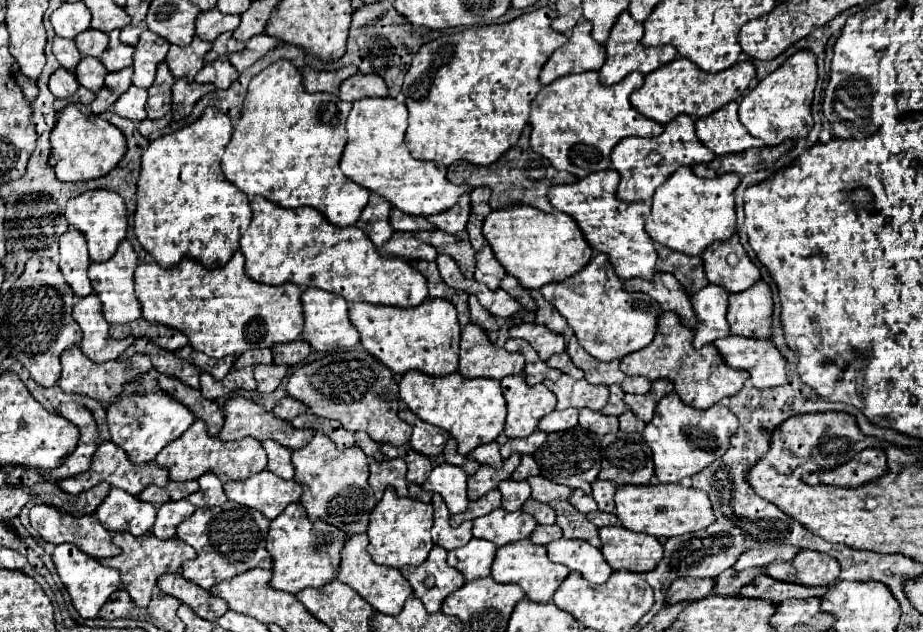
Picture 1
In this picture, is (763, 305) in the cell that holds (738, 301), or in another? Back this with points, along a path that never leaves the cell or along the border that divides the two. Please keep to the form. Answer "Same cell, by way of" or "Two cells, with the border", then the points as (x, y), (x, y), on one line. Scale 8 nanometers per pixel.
Same cell, by way of (747, 303), (754, 313)

